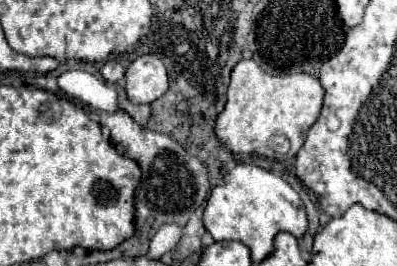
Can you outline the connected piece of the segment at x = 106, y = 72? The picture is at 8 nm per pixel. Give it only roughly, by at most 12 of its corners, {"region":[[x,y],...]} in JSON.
{"region":[[107,61],[101,75],[109,83],[125,77],[125,67],[119,61]]}

